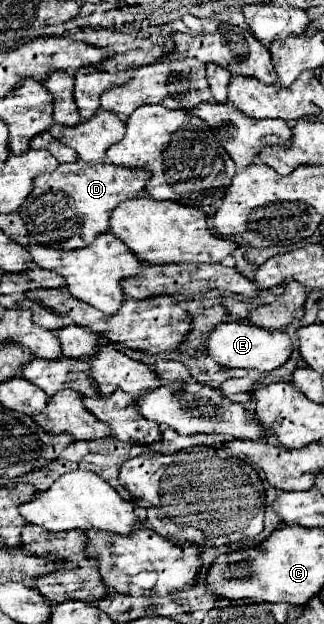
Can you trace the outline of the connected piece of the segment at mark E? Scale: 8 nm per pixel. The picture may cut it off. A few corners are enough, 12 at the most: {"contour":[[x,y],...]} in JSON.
{"contour":[[243,321],[219,323],[205,355],[223,367],[273,371],[291,339]]}

